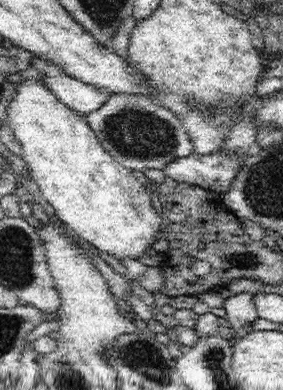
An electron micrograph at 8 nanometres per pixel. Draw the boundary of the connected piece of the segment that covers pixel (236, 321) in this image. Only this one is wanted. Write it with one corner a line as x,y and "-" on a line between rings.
242,292
226,298
223,302
223,308
226,310
225,318
234,331
234,337
230,340
232,347
251,333
254,321
259,318
253,295
249,292

